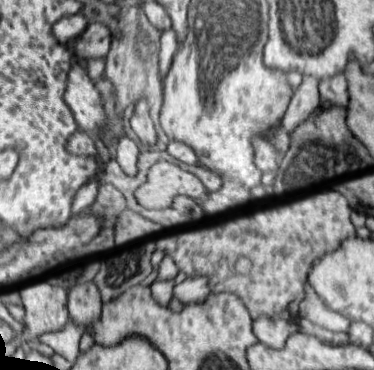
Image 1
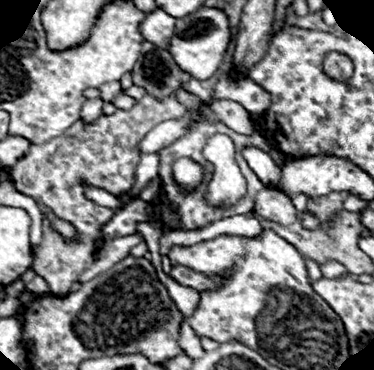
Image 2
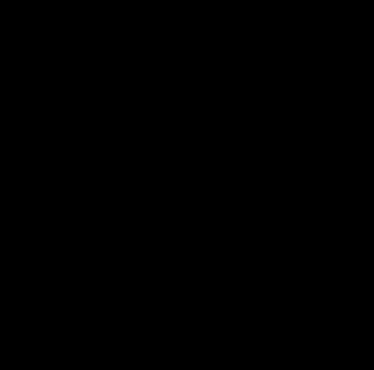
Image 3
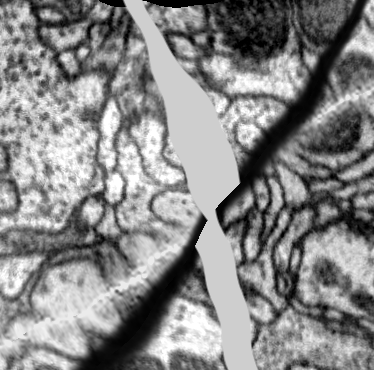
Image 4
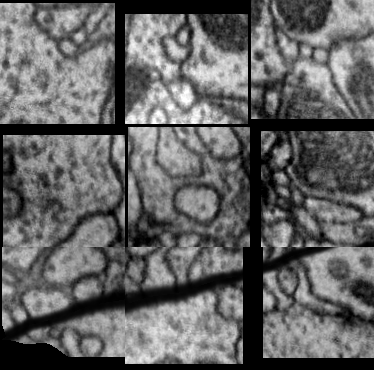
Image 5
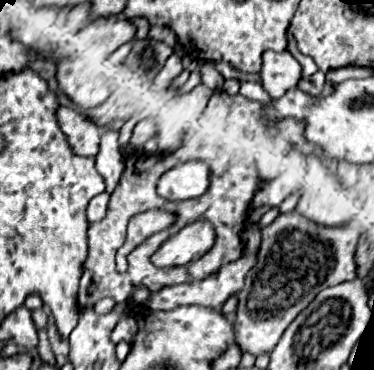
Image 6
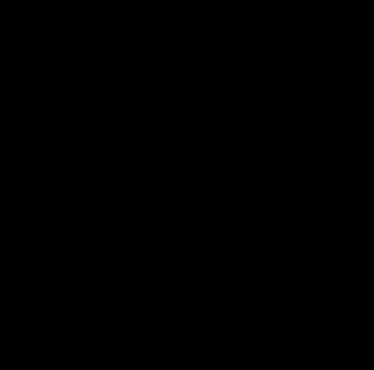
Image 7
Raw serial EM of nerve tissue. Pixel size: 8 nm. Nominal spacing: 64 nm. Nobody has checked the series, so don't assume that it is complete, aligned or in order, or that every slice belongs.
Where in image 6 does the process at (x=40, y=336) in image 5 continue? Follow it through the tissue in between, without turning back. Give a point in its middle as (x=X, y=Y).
(x=110, y=3)

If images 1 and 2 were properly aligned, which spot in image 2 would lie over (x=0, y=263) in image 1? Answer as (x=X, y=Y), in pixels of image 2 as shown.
(x=265, y=2)

